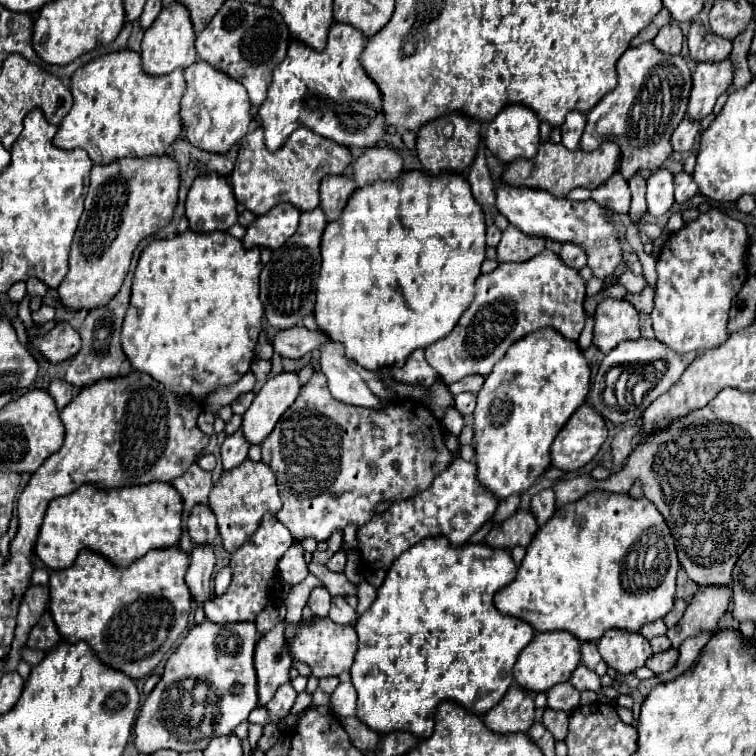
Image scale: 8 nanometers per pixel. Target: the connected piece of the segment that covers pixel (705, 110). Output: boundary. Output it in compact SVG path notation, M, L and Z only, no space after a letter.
M723 60L719 64L697 64L685 116L693 122L709 116L713 112L715 100L729 88L731 76L733 72L729 60Z

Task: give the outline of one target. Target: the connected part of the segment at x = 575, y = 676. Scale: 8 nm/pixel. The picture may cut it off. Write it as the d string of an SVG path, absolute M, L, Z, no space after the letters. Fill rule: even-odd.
M579 664L579 666L573 670L569 682L571 682L577 690L581 690L581 692L583 692L583 690L593 690L593 692L599 694L599 688L601 688L599 676L597 676L595 672L591 672L589 668L585 668L583 664Z

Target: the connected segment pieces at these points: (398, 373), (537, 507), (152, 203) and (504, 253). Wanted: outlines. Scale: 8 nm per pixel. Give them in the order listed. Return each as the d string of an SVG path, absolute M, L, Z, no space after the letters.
M415 350L407 362L403 366L395 364L391 368L391 374L397 382L405 382L405 384L423 384L423 386L431 386L439 376L437 372L427 364L425 360L425 350Z
M551 488L541 490L531 498L531 512L535 514L539 526L543 526L555 514L555 492Z
M169 154L149 158L121 158L111 164L95 164L85 196L85 212L79 220L67 278L57 288L67 308L99 308L119 292L131 266L137 244L167 226L175 214L179 192L179 162Z
M507 226L503 238L497 246L497 260L499 262L525 262L539 254L545 248L545 238L541 236L527 236L519 232L515 226Z

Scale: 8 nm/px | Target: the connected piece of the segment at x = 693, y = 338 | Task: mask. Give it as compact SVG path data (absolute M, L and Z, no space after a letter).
M719 210L703 212L699 214L697 220L673 232L667 238L657 258L657 294L655 294L655 306L651 312L655 338L679 354L685 354L691 350L709 350L723 344L729 336L727 320L729 320L731 302L749 278L747 256L749 256L747 226Z

